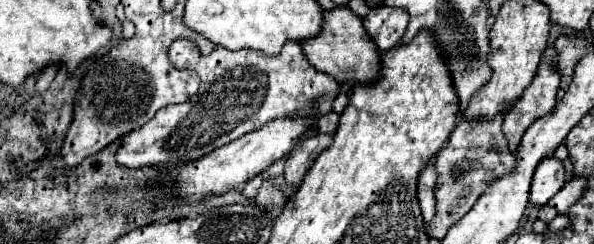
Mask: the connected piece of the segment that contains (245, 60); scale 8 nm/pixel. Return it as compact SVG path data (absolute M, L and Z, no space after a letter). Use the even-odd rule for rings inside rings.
M175 40L171 52L175 52L171 62L179 68L193 68L201 76L201 86L195 98L177 106L165 106L143 128L129 132L115 154L121 166L173 168L195 162L195 158L203 158L203 154L261 128L273 118L311 106L317 106L317 116L323 116L337 98L339 84L335 78L327 78L327 74L315 70L307 62L299 42L287 42L275 58L263 58L255 50L227 50L223 46L203 56L189 40Z

